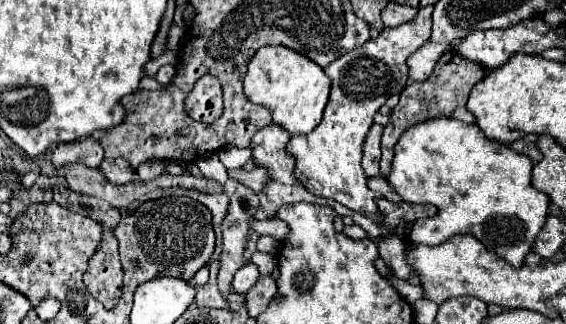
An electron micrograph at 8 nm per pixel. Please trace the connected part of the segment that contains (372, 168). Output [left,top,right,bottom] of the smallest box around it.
[362,124,382,178]

